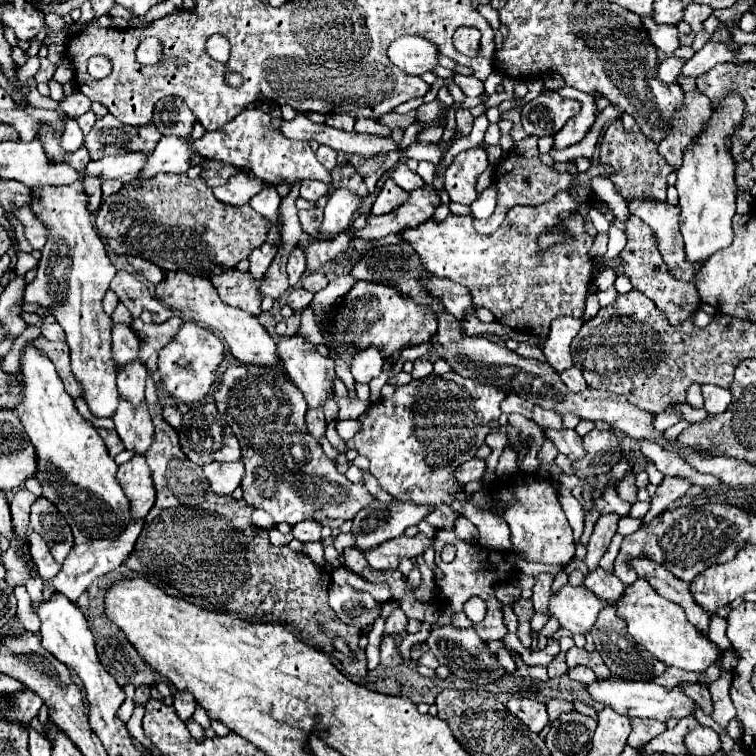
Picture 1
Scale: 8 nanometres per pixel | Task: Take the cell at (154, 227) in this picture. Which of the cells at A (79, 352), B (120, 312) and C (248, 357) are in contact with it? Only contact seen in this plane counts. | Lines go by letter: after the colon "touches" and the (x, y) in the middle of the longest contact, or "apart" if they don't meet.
A: touches (101, 239)
B: apart
C: touches (187, 272)

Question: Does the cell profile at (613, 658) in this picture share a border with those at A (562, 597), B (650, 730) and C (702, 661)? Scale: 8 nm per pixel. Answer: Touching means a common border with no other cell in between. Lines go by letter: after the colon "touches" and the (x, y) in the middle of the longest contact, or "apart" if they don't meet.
A: touches (599, 615)
B: apart
C: touches (636, 640)

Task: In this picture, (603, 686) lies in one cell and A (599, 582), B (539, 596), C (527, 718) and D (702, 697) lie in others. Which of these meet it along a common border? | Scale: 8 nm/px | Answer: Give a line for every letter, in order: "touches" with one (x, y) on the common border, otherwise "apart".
A: apart
B: apart
C: apart
D: touches (688, 696)

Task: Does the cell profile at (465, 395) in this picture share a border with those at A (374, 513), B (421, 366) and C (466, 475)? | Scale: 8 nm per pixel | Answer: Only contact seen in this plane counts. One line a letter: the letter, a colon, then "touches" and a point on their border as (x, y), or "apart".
A: touches (421, 503)
B: touches (423, 377)
C: touches (456, 469)

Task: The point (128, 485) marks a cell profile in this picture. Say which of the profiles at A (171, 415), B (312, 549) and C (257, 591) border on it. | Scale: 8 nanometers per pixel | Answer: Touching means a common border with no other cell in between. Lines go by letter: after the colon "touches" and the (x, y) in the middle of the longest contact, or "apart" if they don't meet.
A: apart
B: apart
C: touches (153, 484)

